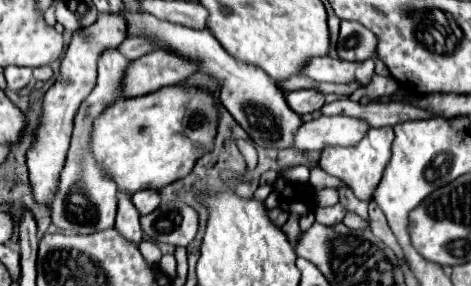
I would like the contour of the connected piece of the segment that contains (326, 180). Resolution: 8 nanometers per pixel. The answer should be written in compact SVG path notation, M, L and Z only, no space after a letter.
M310 168L310 184L316 188L316 190L322 190L322 188L334 188L334 190L340 190L340 188L346 188L346 184L340 180L340 178L334 178L334 176L328 176L322 168Z

